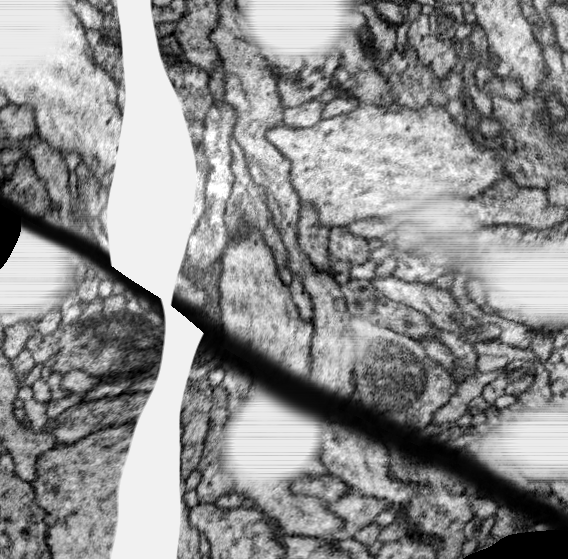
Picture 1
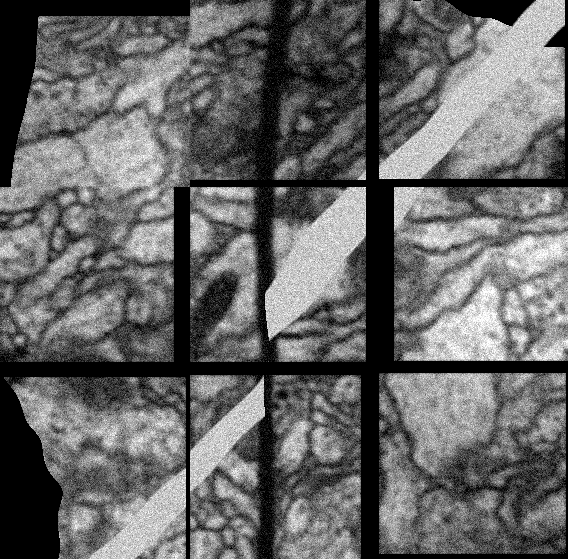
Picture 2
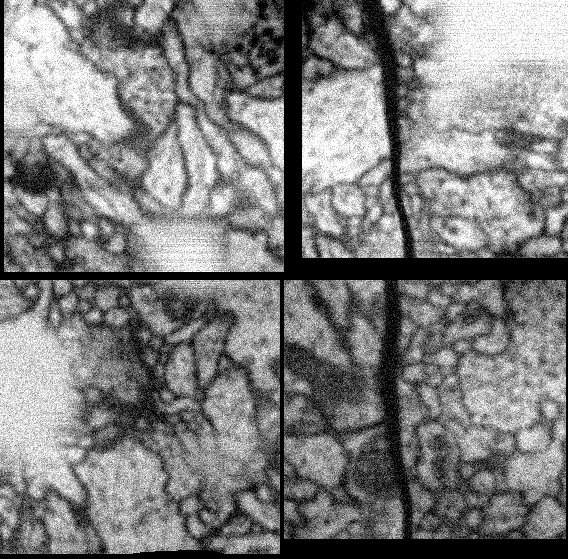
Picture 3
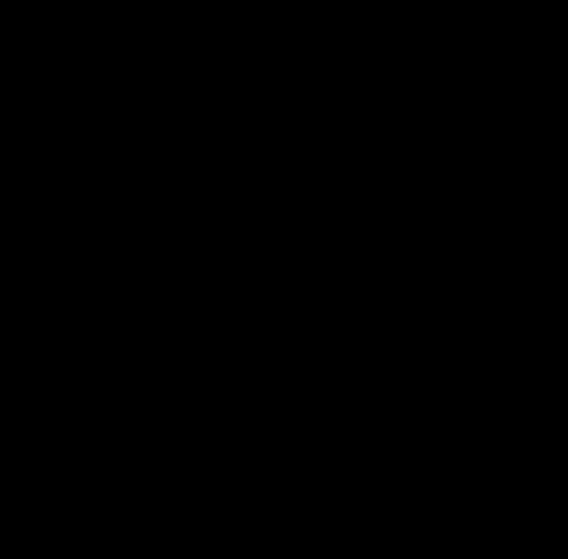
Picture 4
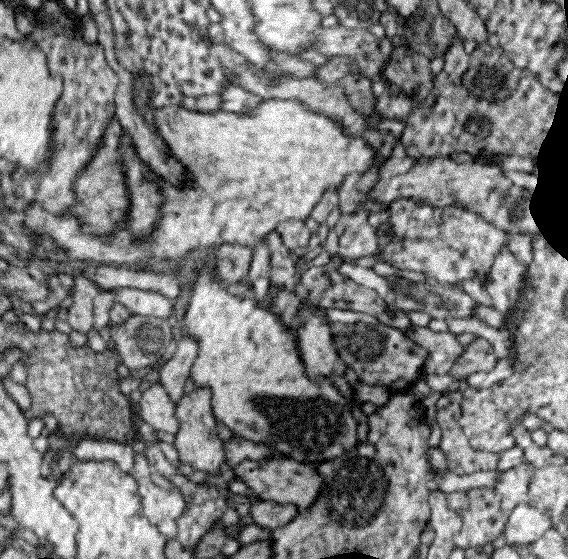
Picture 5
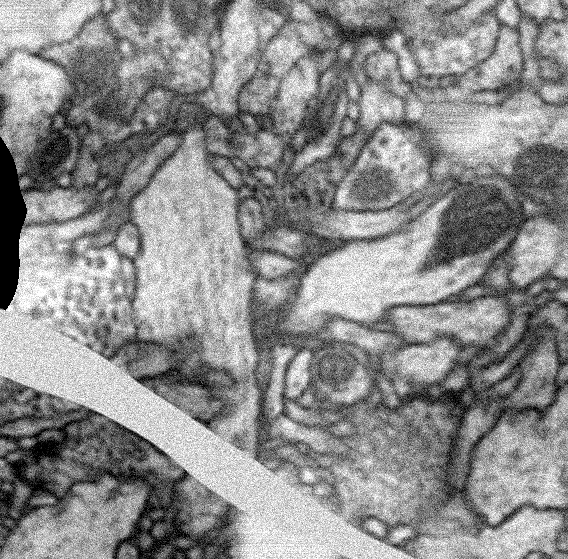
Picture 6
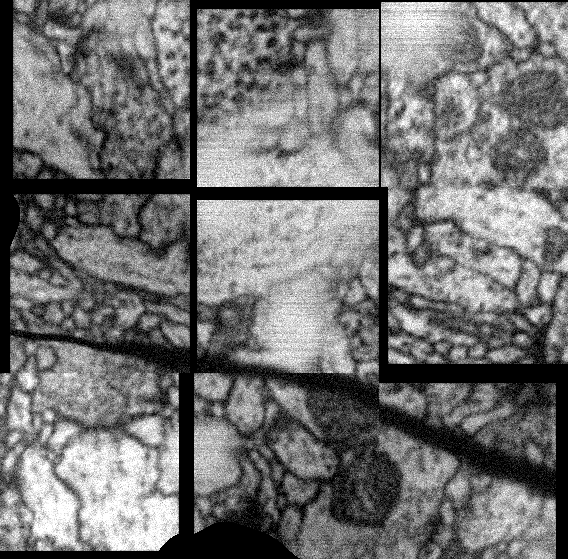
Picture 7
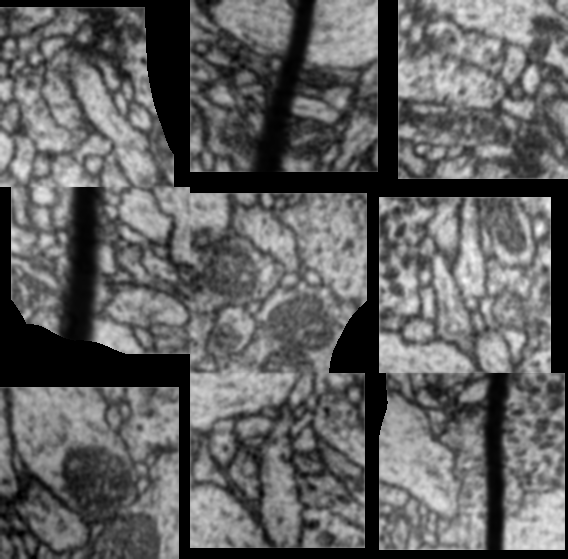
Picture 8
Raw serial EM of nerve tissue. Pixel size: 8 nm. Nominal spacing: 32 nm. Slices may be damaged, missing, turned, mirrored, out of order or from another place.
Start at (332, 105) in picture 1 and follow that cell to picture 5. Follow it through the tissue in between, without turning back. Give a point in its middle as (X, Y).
(241, 99)

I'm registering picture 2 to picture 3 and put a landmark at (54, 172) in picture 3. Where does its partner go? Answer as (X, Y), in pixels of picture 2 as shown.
(399, 75)

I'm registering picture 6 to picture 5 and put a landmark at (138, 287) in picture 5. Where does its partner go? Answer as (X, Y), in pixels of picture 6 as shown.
(282, 383)

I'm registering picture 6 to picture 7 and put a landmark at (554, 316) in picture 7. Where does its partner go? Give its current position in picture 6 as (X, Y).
(331, 14)

